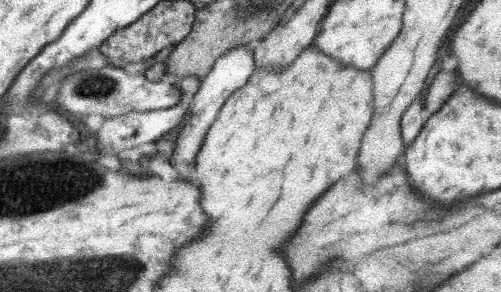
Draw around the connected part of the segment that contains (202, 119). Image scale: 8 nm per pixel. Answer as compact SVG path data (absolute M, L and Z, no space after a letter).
M252 44L239 45L239 47L227 49L220 59L215 60L215 63L209 69L209 73L200 80L199 87L192 97L191 116L185 122L185 126L179 130L177 140L175 140L175 148L173 148L173 154L171 154L171 160L169 160L171 167L179 173L180 179L189 181L189 171L195 167L195 157L204 141L207 129L215 121L221 105L225 103L227 96L231 95L231 91L243 87L243 84L251 77L255 69L254 63Z

